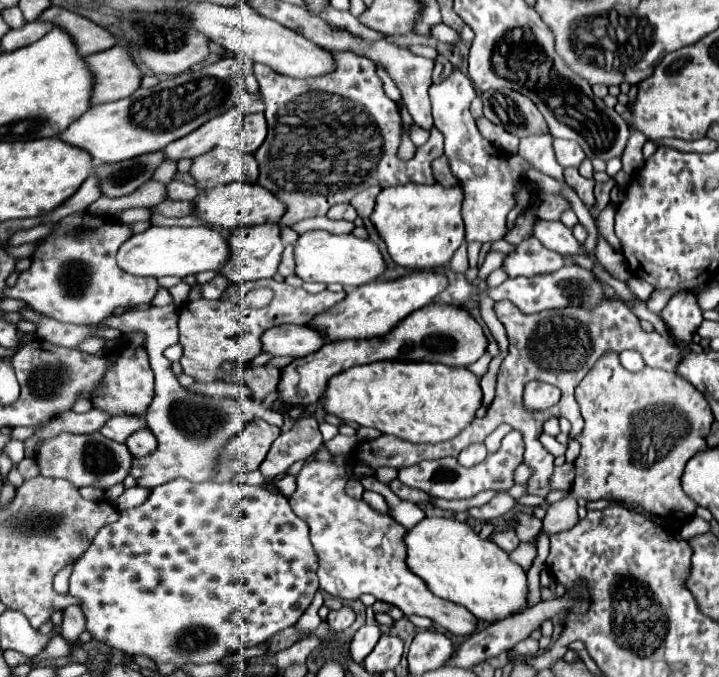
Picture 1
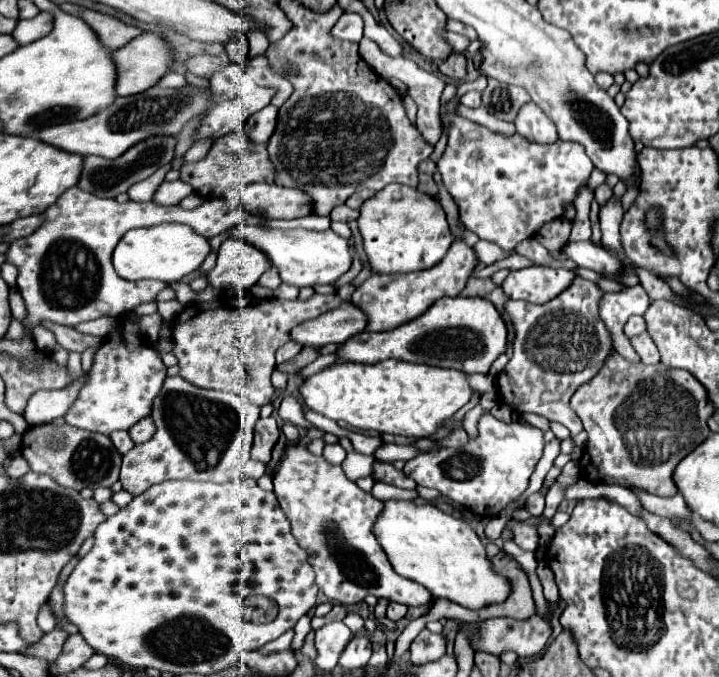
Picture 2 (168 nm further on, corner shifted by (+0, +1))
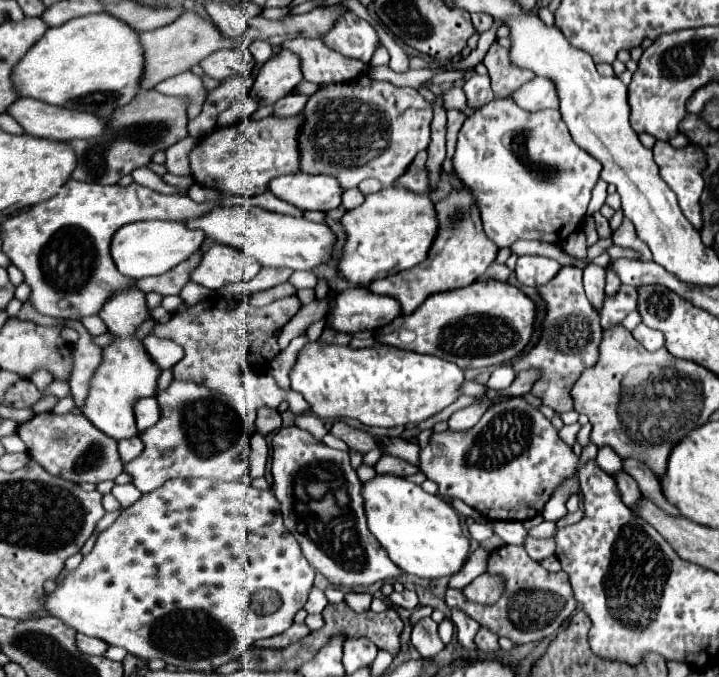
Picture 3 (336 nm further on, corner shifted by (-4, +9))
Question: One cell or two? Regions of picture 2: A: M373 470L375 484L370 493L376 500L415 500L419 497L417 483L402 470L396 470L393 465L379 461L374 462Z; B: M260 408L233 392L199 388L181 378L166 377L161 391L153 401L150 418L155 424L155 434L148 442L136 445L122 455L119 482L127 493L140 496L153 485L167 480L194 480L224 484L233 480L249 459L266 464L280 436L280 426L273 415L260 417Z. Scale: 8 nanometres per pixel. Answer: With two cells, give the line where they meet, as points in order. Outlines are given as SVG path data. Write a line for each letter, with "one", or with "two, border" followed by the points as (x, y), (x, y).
A: two, border (375, 480), (379, 479), (400, 488), (415, 489)
B: two, border (259, 416), (254, 423), (253, 436), (250, 439), (250, 458)

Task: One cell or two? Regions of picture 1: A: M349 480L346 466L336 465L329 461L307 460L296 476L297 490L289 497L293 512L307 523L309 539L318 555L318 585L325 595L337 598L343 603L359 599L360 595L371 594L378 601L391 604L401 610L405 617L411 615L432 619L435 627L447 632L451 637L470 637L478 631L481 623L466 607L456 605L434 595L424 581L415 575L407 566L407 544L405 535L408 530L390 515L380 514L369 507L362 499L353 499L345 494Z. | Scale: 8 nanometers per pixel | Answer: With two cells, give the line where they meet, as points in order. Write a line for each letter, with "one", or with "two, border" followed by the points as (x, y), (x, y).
A: one

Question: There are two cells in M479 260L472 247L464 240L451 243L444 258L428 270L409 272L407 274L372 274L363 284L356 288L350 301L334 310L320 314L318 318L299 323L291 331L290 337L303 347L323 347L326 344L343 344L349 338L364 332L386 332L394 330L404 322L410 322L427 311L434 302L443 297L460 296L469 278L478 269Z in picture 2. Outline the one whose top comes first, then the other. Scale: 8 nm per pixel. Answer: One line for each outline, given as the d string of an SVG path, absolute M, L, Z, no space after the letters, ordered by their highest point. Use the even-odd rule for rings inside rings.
M454 239L447 254L435 266L407 274L372 274L356 288L350 302L367 315L367 331L379 333L394 330L404 322L419 317L437 300L460 296L469 278L478 269L478 264L473 248L465 244L463 239Z
M349 301L334 310L320 314L318 318L299 323L291 331L290 337L303 347L323 347L326 344L343 344L349 338L364 332L367 327L367 315Z

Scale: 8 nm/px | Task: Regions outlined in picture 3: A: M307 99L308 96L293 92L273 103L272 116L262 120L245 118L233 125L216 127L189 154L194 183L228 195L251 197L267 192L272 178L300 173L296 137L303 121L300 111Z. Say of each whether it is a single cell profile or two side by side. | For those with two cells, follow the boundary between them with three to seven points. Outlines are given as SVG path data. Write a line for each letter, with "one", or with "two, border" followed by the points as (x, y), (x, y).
A: two, border (299, 115), (291, 115), (289, 117), (271, 116)

